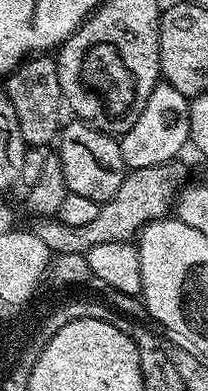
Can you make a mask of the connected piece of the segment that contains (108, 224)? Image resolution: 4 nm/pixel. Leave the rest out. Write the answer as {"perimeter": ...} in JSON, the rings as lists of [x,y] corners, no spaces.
{"perimeter":[[[181,162],[161,163],[148,169],[130,171],[124,177],[120,189],[116,189],[116,197],[99,206],[96,218],[88,221],[88,225],[64,225],[56,217],[46,217],[33,224],[32,230],[44,245],[55,256],[64,254],[85,255],[92,245],[100,245],[104,241],[131,242],[152,221],[167,218],[175,206],[178,192],[184,186]]]}

